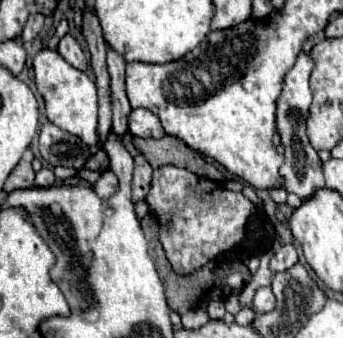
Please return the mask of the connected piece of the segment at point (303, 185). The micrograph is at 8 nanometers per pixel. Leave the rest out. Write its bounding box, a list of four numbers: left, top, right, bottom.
[276,51,324,199]

